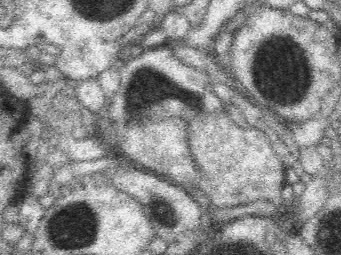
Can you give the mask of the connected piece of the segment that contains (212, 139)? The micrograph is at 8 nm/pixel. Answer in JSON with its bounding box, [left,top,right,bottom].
[187,111,287,214]

